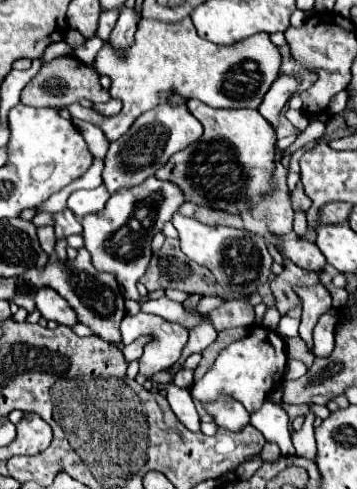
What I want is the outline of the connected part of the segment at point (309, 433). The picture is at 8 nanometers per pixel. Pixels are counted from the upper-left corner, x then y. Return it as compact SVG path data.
M309 412L305 417L304 424L299 433L293 433L293 445L297 449L297 455L305 457L315 462L316 459L316 441L314 437L315 414Z

